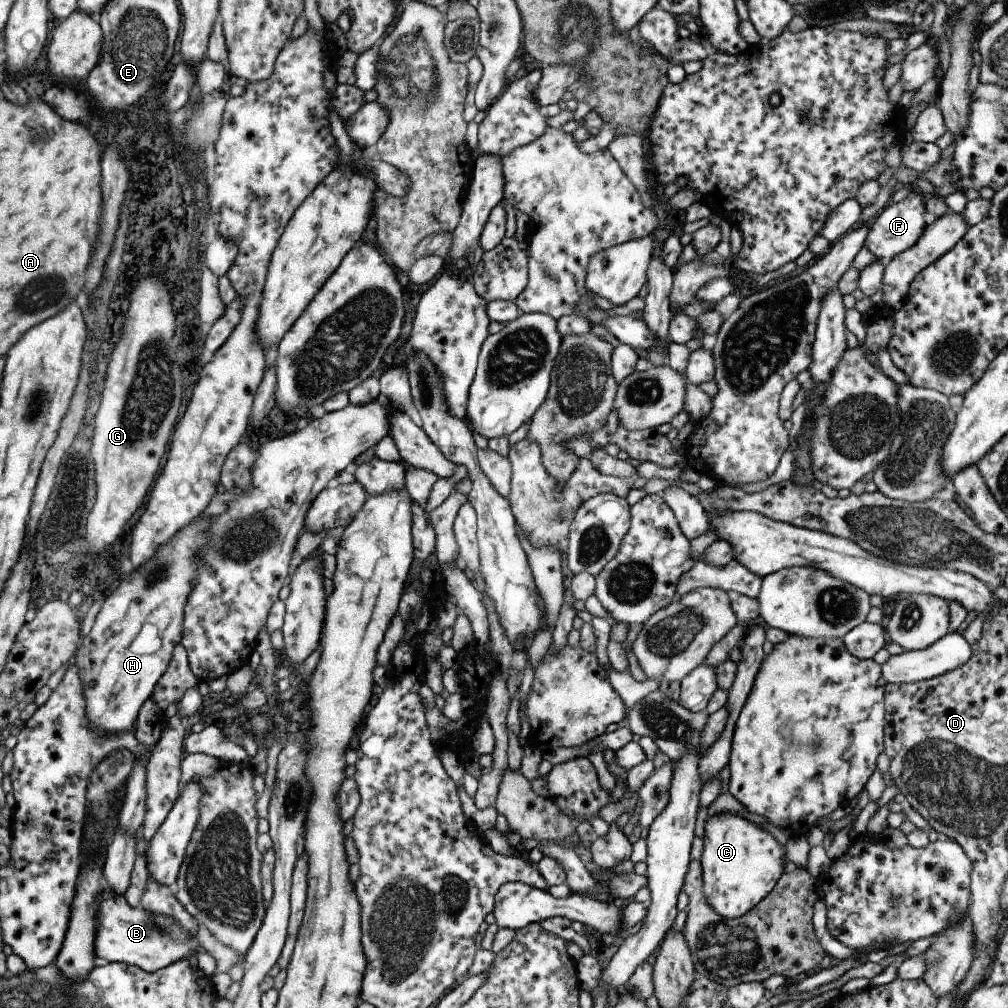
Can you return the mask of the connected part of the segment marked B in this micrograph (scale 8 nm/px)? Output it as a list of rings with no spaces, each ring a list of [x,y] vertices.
[[[121,895],[100,902],[93,952],[98,962],[133,965],[147,973],[156,972],[173,962],[177,962],[177,960],[181,960],[181,958],[189,959],[191,954],[195,954],[197,968],[203,971],[207,977],[212,977],[216,967],[213,956],[207,954],[196,942],[196,939],[189,935],[187,930],[184,930],[170,915],[151,913],[140,906],[131,908]]]

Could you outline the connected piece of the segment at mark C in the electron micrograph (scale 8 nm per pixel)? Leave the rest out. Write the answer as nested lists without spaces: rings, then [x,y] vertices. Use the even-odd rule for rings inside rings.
[[[718,812],[704,820],[700,867],[702,893],[721,917],[734,919],[751,910],[775,886],[784,868],[784,847],[773,836],[740,815]]]

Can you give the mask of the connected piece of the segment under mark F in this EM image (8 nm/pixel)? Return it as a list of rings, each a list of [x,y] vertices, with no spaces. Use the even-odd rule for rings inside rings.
[[[910,187],[907,197],[899,203],[888,202],[881,212],[874,216],[867,224],[867,234],[863,246],[875,255],[877,260],[887,264],[896,254],[910,247],[922,233],[926,225],[923,220],[923,194],[914,187]]]

